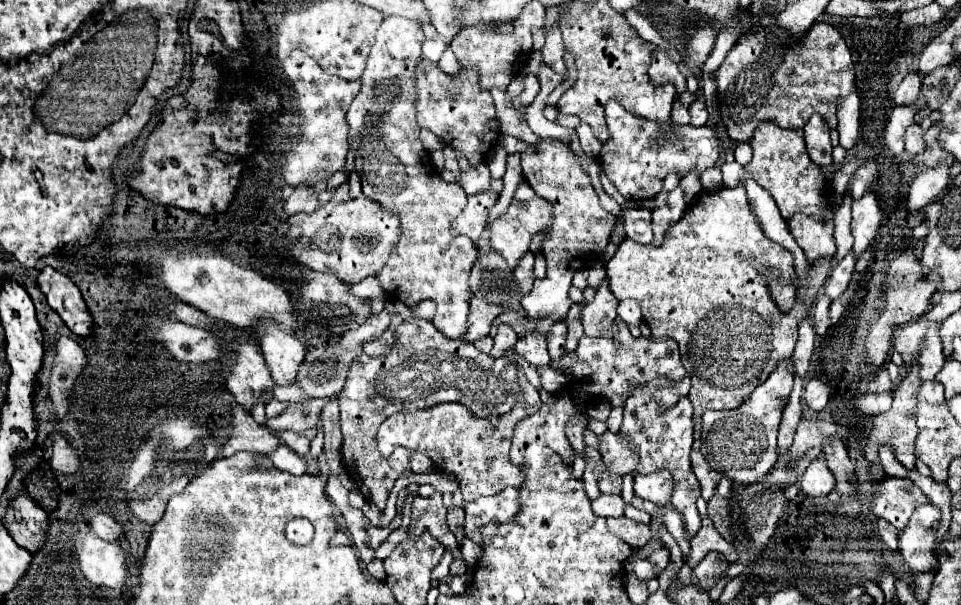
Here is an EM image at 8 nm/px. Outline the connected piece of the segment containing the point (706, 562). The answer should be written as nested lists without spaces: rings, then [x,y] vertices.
[[[710,551],[700,563],[698,567],[694,569],[694,577],[692,577],[692,583],[698,585],[698,587],[714,587],[716,581],[720,579],[720,575],[726,571],[728,567],[728,561],[724,559],[722,553],[718,551]]]

